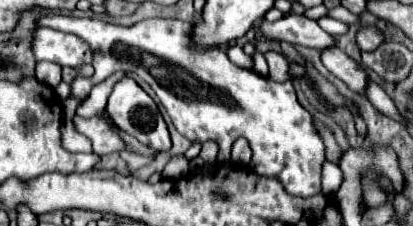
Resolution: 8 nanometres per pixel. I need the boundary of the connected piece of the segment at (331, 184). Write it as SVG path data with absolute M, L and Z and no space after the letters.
M327 161L325 169L323 169L323 195L333 197L339 191L341 183L343 183L343 173L341 173L339 165Z

